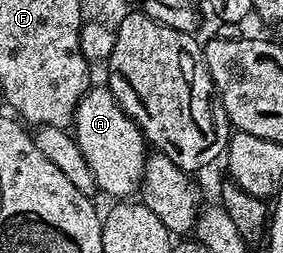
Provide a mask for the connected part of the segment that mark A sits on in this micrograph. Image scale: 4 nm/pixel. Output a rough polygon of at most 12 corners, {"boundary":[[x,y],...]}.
{"boundary":[[107,87],[77,106],[74,137],[95,187],[128,198],[148,145]]}

